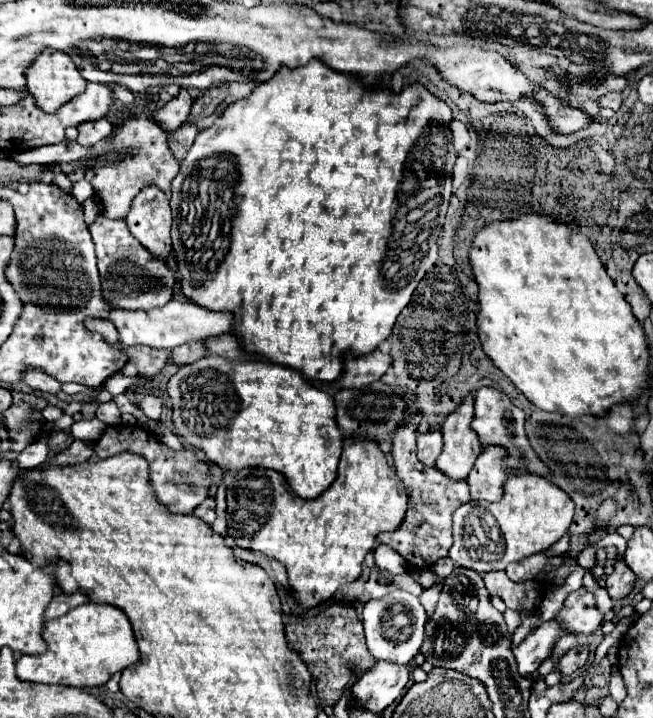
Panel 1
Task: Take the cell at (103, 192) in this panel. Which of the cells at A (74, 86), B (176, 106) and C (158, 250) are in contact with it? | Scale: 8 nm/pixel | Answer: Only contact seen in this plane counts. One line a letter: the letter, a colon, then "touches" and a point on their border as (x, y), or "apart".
A: apart
B: touches (160, 125)
C: touches (140, 191)

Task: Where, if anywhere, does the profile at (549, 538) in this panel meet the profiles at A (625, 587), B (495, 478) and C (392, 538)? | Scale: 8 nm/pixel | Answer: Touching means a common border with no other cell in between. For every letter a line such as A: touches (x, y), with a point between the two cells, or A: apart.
A: apart
B: touches (492, 501)
C: touches (452, 526)

